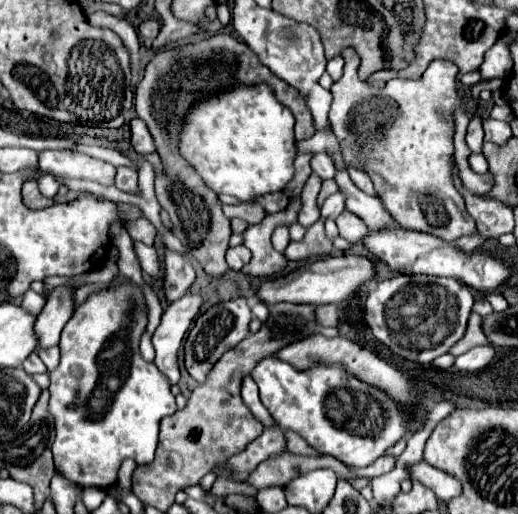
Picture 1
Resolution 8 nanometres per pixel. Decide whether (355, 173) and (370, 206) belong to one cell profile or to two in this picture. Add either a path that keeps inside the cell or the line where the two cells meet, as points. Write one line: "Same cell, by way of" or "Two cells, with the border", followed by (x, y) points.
Two cells, with the border (347, 169), (348, 174), (352, 179), (352, 182), (358, 188), (360, 188), (362, 192), (365, 192), (370, 196), (377, 196)

